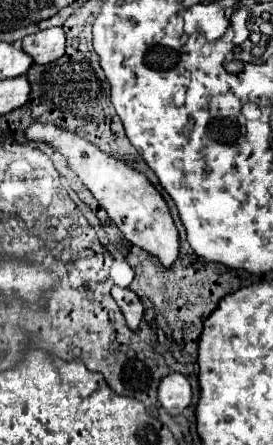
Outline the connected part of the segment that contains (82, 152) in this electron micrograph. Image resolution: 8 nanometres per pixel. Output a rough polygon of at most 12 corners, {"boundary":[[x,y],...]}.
{"boundary":[[32,122],[118,230],[164,268],[178,260],[168,204],[144,174],[72,130]]}

